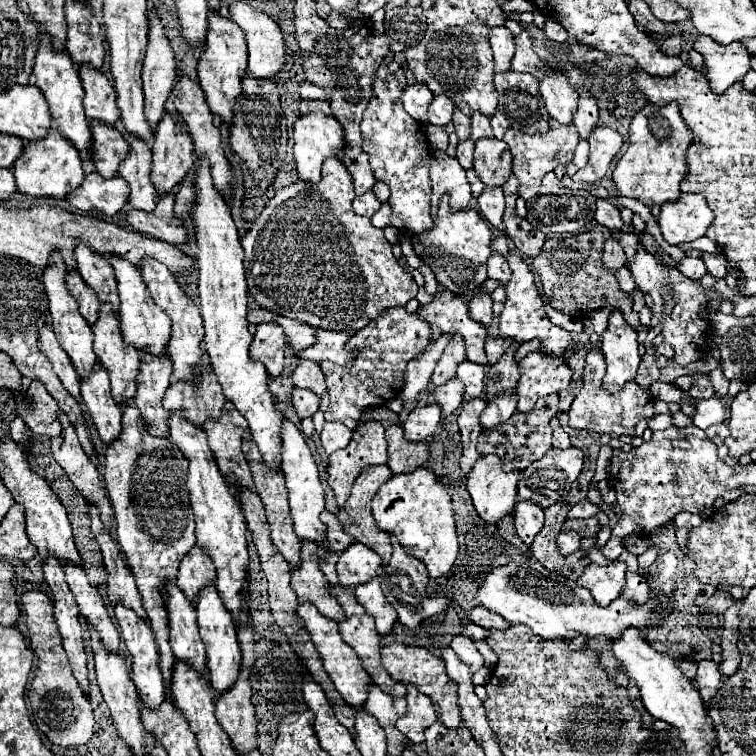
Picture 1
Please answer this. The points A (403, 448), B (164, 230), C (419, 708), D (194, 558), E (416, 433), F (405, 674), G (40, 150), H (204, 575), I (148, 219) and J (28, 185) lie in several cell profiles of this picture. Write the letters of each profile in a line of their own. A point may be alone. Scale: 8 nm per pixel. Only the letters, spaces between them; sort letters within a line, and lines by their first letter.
A
B I
C
D H
E
F
G J

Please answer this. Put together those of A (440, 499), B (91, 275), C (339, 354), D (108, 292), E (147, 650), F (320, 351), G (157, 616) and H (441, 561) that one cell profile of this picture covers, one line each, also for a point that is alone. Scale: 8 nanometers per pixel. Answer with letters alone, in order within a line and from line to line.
A H
B D
C F
E
G

